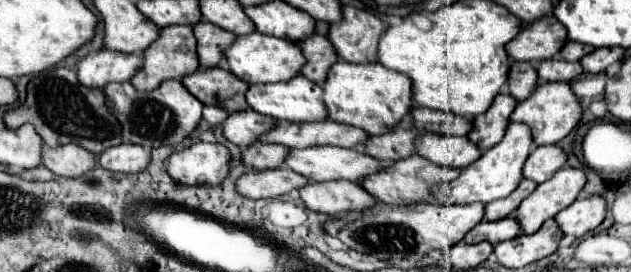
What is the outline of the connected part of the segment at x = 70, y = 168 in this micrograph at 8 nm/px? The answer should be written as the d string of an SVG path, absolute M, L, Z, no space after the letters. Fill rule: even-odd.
M65 144L57 148L43 146L41 164L59 176L81 176L95 166L95 154L77 144Z

